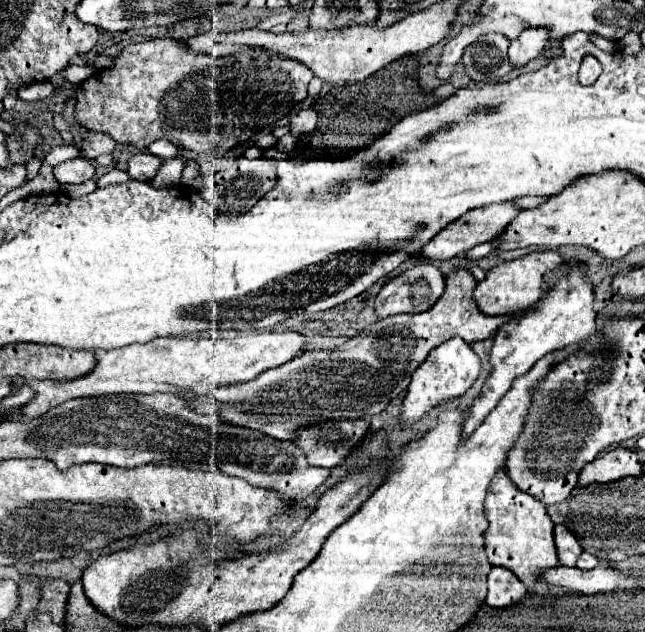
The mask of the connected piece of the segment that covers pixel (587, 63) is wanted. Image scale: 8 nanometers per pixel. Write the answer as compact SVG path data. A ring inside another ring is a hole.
M586 55L580 67L580 83L592 85L600 77L600 73L602 73L602 65L592 55Z

